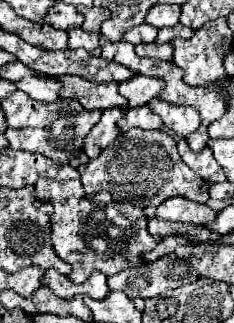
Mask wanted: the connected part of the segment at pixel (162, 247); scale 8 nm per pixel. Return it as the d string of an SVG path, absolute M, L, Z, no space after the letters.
M182 236L163 237L163 240L157 244L157 248L145 253L143 258L149 262L155 262L155 260L159 260L159 258L165 256L165 254L174 253L175 248L177 248L179 244L193 244L193 242L189 242L189 240L186 240Z

